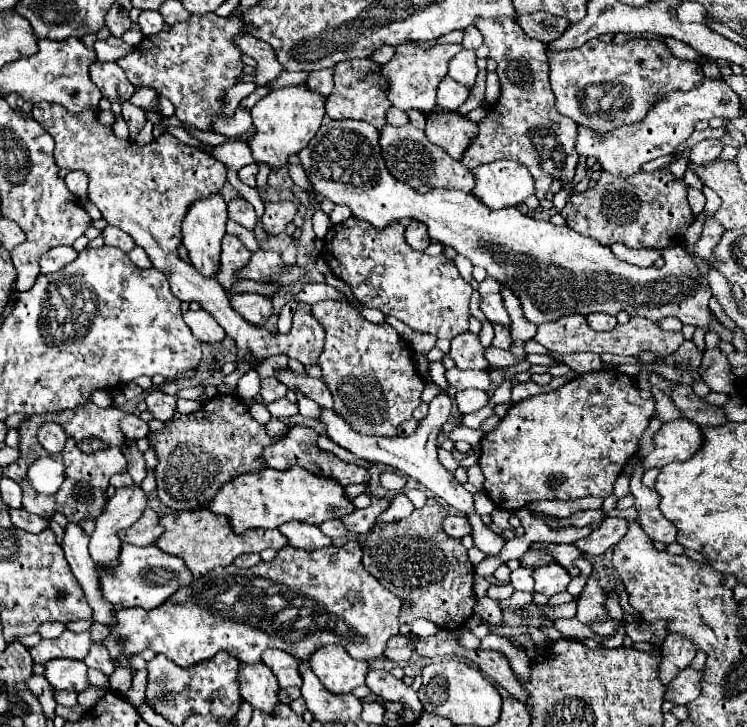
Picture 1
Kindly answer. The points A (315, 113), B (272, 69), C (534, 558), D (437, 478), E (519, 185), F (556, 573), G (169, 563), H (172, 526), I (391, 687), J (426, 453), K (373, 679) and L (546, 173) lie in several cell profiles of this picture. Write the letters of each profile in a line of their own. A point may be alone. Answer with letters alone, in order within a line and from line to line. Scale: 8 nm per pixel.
A
B
C
D J
E
F
G
H
I K
L

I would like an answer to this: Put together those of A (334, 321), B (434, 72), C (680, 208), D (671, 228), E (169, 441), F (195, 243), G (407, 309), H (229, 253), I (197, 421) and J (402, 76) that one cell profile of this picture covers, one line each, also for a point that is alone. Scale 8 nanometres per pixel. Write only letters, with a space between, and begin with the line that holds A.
A
B J
C D
E I
F
G
H

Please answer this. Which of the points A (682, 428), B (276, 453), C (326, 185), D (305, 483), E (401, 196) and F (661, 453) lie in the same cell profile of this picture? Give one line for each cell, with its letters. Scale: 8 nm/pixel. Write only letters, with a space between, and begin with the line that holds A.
A F
B
C E
D

